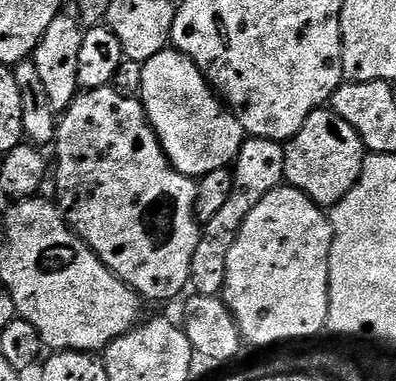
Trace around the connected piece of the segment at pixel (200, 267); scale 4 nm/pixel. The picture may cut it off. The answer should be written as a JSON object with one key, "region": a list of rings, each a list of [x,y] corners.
{"region":[[[247,136],[239,149],[237,157],[232,162],[234,186],[232,195],[212,219],[202,225],[200,243],[196,243],[196,255],[192,255],[192,271],[190,285],[194,293],[216,297],[221,294],[224,279],[228,275],[228,251],[232,251],[232,243],[236,243],[236,235],[240,235],[240,227],[244,227],[244,219],[252,212],[252,207],[268,195],[268,191],[283,184],[286,172],[284,171],[284,155],[286,150],[283,142],[273,141],[267,137]]]}

